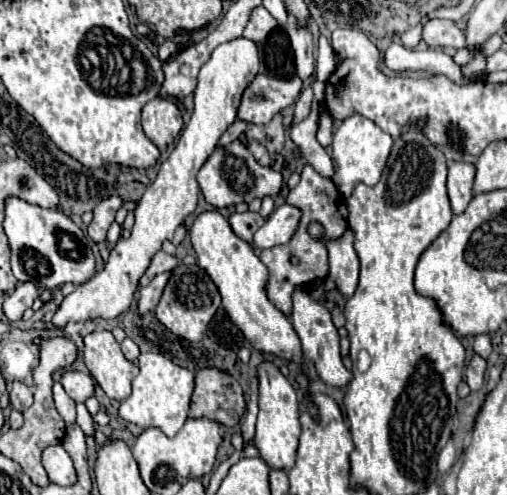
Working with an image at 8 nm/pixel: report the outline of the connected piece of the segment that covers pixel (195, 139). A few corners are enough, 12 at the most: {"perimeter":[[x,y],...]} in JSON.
{"perimeter":[[256,43],[214,49],[192,117],[134,211],[130,237],[54,327],[130,309],[152,255],[196,209],[198,169],[258,75]]}

